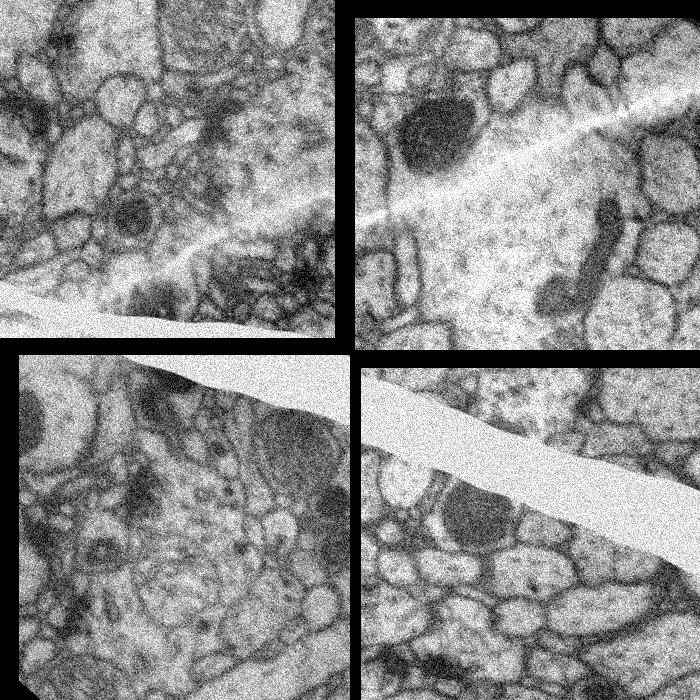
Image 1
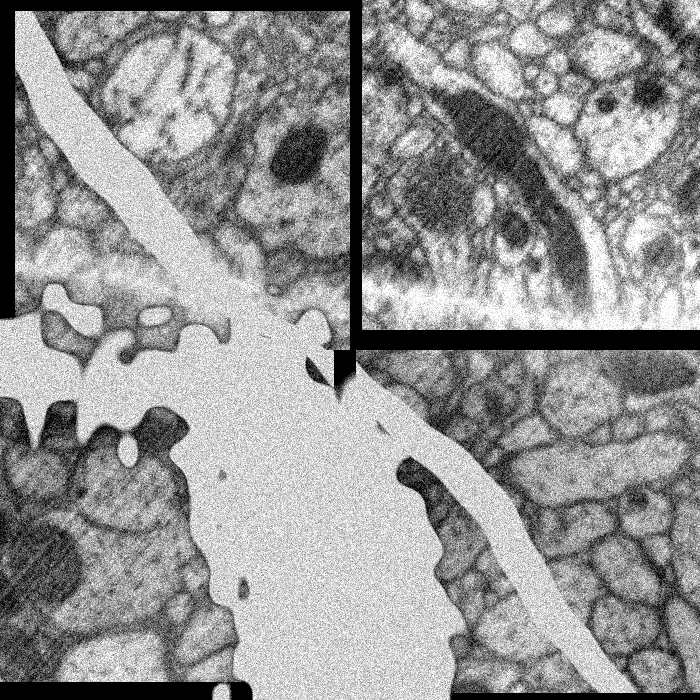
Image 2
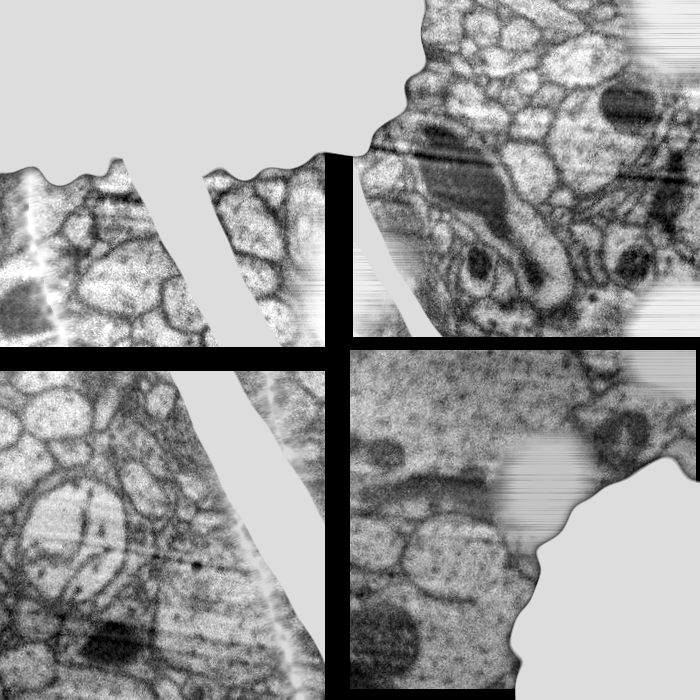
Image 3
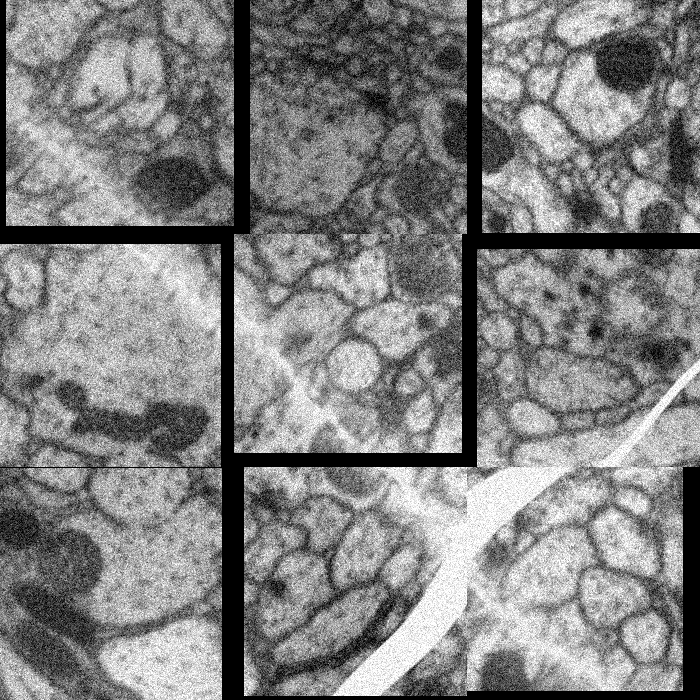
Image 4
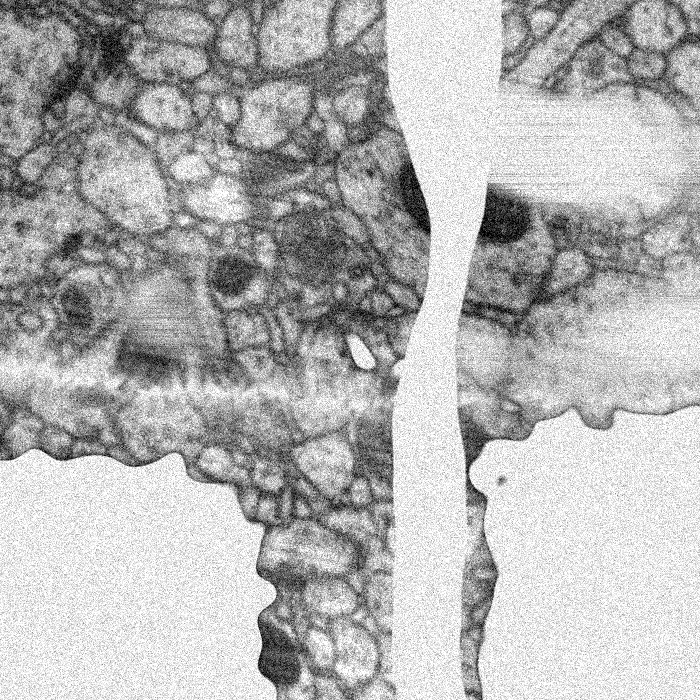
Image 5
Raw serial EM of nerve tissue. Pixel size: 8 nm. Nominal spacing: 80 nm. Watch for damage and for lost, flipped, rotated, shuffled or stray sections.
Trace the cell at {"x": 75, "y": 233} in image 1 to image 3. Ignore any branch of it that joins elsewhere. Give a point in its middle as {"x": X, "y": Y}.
{"x": 483, "y": 26}

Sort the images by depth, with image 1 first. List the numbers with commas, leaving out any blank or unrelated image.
1, 4, 3, 2, 5

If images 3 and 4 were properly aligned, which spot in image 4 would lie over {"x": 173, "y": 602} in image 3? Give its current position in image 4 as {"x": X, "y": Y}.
{"x": 228, "y": 137}

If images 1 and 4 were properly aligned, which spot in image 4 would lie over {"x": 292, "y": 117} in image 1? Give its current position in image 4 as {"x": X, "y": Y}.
{"x": 277, "y": 110}

